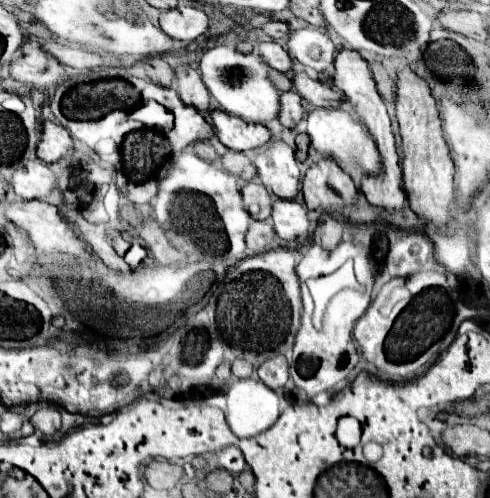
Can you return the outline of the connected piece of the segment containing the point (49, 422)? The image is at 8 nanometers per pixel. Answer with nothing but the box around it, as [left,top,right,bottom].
[24,403,60,434]

